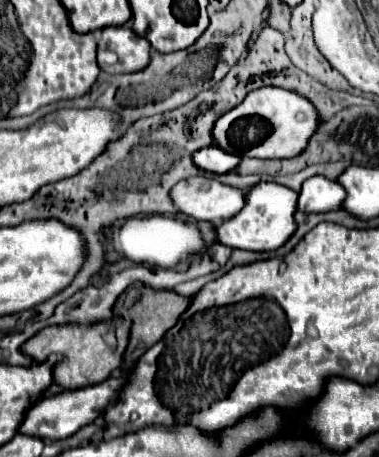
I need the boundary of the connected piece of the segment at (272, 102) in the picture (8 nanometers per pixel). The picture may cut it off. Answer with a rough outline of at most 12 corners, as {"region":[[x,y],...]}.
{"region":[[283,87],[251,91],[213,137],[241,157],[303,153],[321,117]]}

